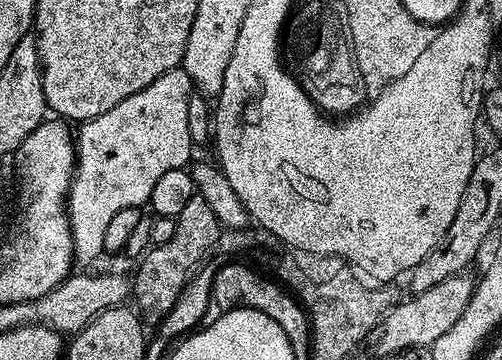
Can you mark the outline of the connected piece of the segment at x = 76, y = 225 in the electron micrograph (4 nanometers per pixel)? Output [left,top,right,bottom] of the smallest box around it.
[68,68,194,267]

